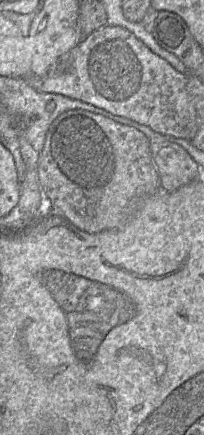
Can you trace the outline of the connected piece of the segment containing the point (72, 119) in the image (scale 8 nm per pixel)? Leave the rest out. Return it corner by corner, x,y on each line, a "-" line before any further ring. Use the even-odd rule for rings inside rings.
83,109
63,112
51,123
37,173
41,188
51,200
52,212
88,233
121,228
138,211
143,199
160,191
147,136

